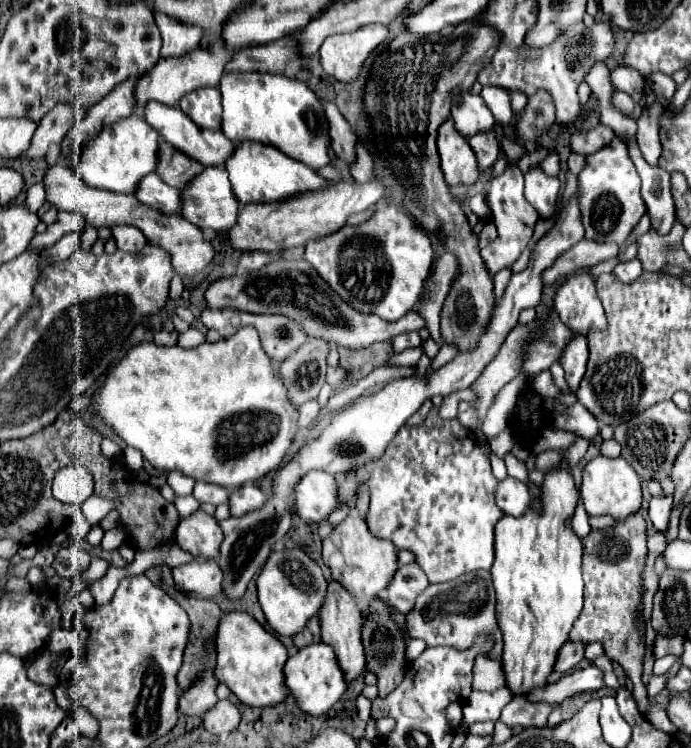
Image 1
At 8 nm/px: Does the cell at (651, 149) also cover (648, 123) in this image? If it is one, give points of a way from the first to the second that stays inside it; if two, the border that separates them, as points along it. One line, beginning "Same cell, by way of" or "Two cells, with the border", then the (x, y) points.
Same cell, by way of (648, 136)

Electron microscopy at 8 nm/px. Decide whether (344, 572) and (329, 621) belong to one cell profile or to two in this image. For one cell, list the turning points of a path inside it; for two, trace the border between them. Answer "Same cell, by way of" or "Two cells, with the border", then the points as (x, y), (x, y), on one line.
Two cells, with the border (332, 579), (339, 581), (355, 597), (355, 600), (360, 604)

